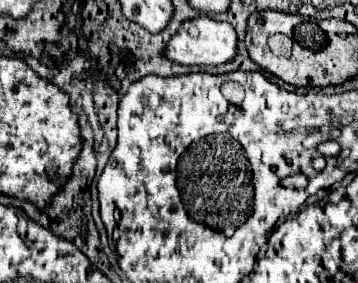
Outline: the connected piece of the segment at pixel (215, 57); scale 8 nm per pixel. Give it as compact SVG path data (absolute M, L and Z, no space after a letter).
M200 16L200 18L192 18L192 20L182 22L178 32L166 44L164 56L172 62L178 62L178 64L218 66L218 64L226 64L234 58L236 46L238 46L236 32L228 22L220 22L220 20L214 20L210 16Z

